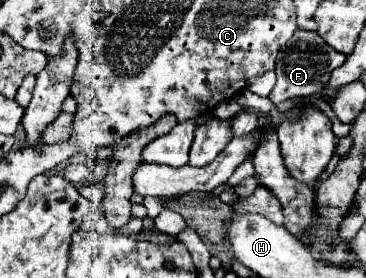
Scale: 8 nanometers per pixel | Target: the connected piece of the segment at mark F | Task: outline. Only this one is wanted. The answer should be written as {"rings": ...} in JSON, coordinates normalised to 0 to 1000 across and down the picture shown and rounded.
{"rings":[[[814,104],[798,126],[798,147],[787,147],[787,162],[776,162],[776,176],[765,176],[760,212],[754,212],[754,313],[749,327],[732,342],[738,363],[749,378],[781,363],[781,356],[842,356],[852,342],[863,342],[891,299],[896,277],[907,263],[907,248],[929,241],[945,219],[945,198],[896,169],[896,155],[885,155],[880,133],[869,133],[863,112],[825,112]]]}

